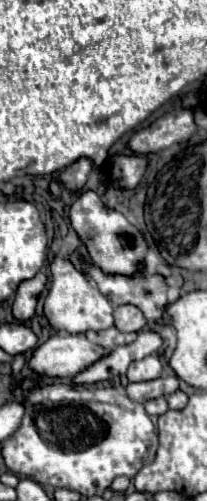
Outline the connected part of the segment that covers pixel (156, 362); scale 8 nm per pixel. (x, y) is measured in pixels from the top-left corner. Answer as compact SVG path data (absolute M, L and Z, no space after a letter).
M146 356L144 360L138 360L134 362L130 368L128 368L128 380L130 382L144 382L144 380L154 380L154 378L160 378L162 376L162 362L158 356Z

